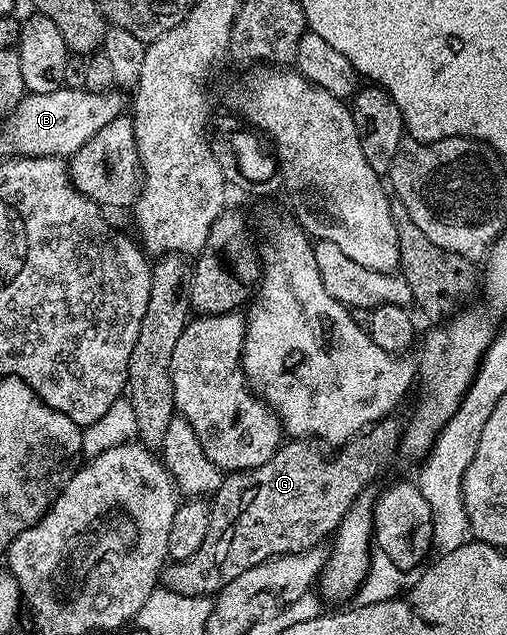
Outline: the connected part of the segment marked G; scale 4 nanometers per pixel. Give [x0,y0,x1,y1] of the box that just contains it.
[159,416,402,596]

